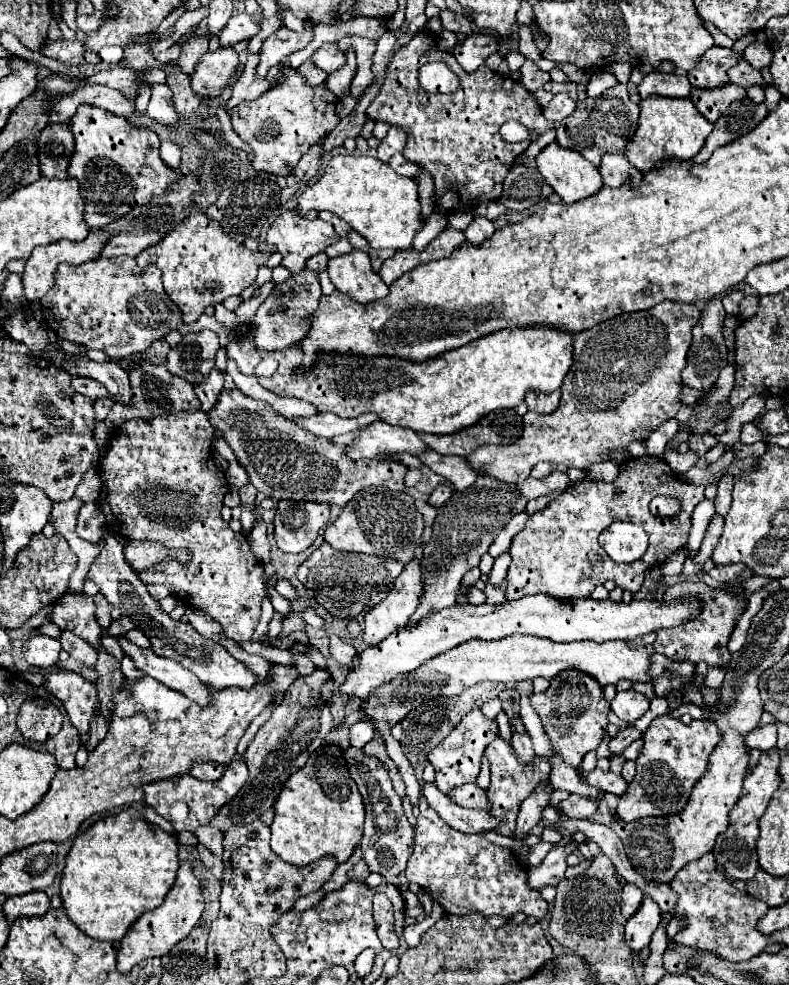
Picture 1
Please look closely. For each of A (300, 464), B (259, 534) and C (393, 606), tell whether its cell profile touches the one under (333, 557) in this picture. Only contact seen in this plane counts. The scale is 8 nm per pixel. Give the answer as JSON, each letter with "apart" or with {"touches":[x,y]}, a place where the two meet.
{"A":"apart","B":"apart","C":{"touches":[390,588]}}

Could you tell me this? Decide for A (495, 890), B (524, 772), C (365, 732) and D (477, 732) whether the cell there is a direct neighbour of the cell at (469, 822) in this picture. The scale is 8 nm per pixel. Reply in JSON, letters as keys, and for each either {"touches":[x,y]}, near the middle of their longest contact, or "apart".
{"A":{"touches":[447,823]},"B":{"touches":[492,817]},"C":"apart","D":{"touches":[441,789]}}

